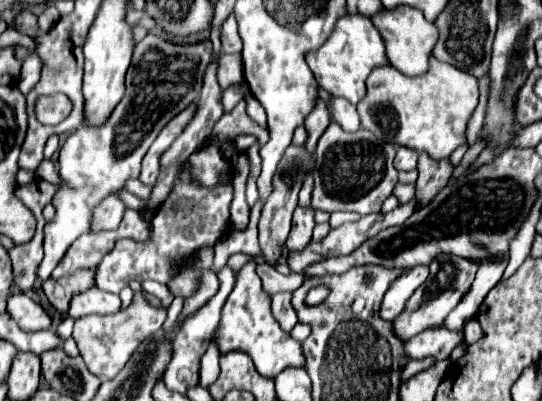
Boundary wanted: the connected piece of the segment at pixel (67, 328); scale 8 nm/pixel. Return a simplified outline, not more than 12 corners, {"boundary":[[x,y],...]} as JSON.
{"boundary":[[68,314],[60,320],[56,334],[62,342],[72,336],[74,318]]}

